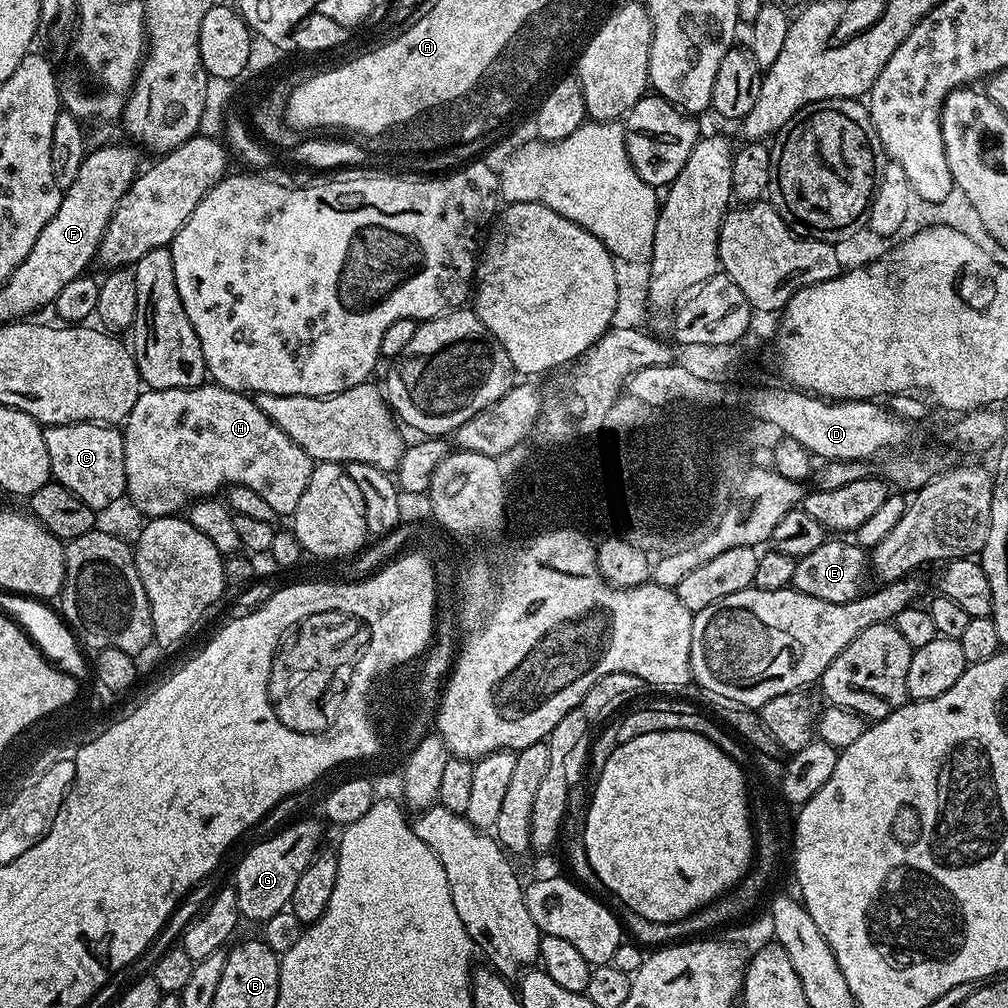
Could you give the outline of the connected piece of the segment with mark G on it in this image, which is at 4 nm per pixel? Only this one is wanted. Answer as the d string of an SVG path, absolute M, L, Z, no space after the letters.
M319 819L300 820L265 840L260 840L240 860L236 868L236 897L241 917L247 920L272 920L292 902L294 886L302 878L302 870L310 866L313 856L321 851Z

